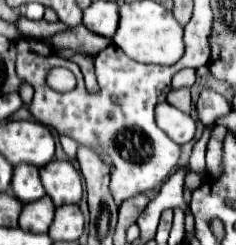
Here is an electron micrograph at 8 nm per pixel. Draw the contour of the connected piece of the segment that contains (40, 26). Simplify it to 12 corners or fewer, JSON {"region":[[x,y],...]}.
{"region":[[20,17],[16,27],[30,39],[48,37],[70,29],[64,23]]}

